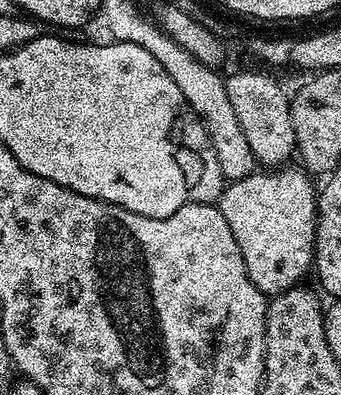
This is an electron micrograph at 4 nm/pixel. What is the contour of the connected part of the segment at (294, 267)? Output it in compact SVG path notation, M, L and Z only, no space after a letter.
M292 167L257 170L246 178L233 180L221 192L218 201L222 218L226 218L226 223L234 234L234 242L238 242L238 250L242 250L242 262L246 262L246 274L250 282L254 282L254 286L258 286L258 290L266 294L297 287L307 272L309 275L314 264L318 188L317 185L312 185L313 177L305 172L303 167Z

